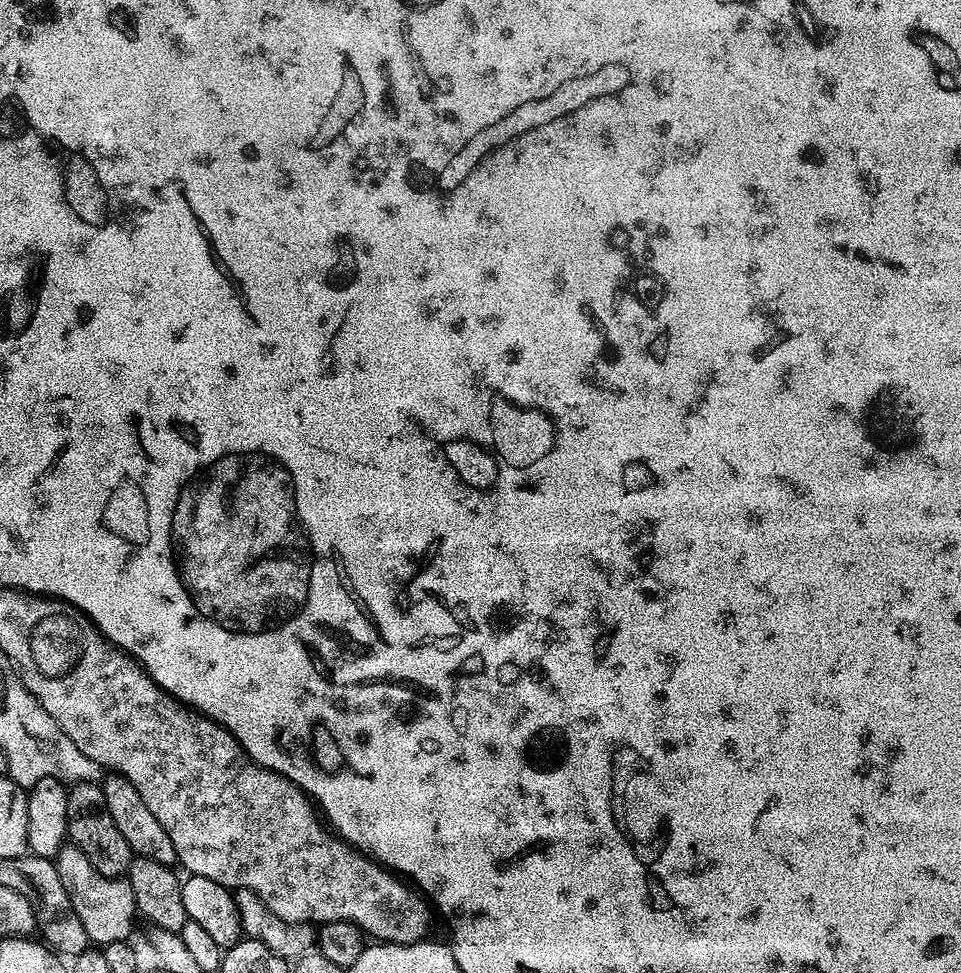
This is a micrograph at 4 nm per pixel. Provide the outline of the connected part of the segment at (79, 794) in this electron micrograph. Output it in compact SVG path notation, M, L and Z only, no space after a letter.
M81 780L68 788L66 802L68 815L68 840L75 844L86 858L90 858L90 866L98 870L98 874L120 878L132 865L134 853L126 838L122 838L114 818L110 818L110 806L106 806L103 787L91 780Z

